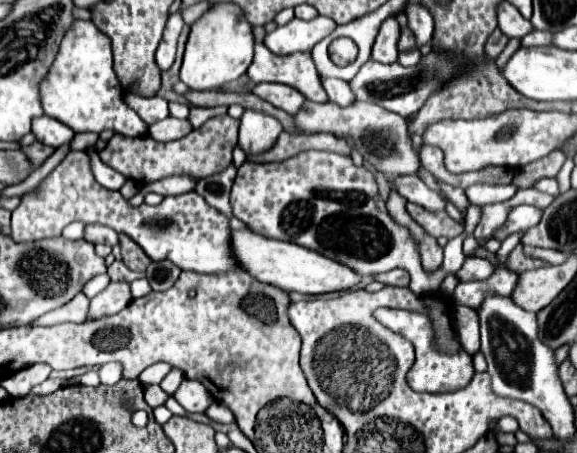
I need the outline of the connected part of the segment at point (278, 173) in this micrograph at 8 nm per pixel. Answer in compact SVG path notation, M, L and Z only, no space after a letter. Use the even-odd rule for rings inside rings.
M308 150L282 162L244 162L238 168L238 176L230 192L230 206L232 214L254 232L266 238L288 240L310 250L318 250L320 254L358 270L362 276L406 268L414 280L416 296L438 290L448 272L462 268L466 260L462 240L474 232L482 216L481 207L470 204L463 233L449 240L443 248L445 259L440 270L428 274L422 270L418 244L410 230L390 218L386 202L378 194L374 174L366 166L356 166L350 156Z

